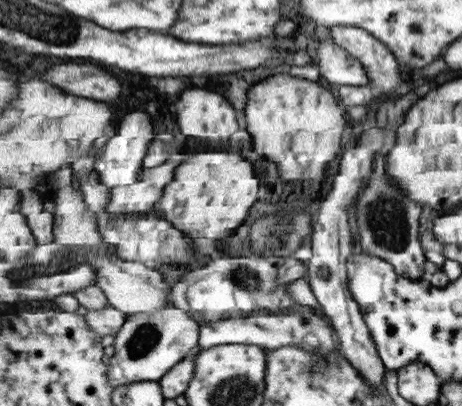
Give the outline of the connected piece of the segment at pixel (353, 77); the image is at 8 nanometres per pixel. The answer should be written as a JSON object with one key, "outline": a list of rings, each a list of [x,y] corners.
{"outline":[[[329,39],[318,44],[318,57],[322,75],[340,86],[368,86],[370,77],[360,60],[352,57],[346,49]]]}

